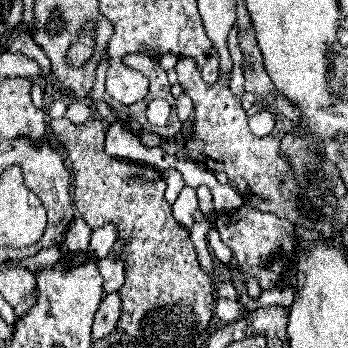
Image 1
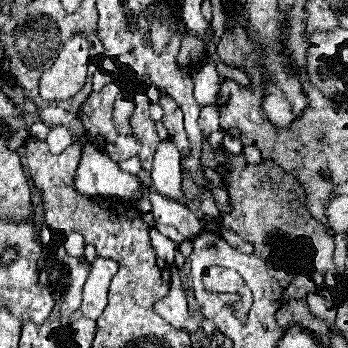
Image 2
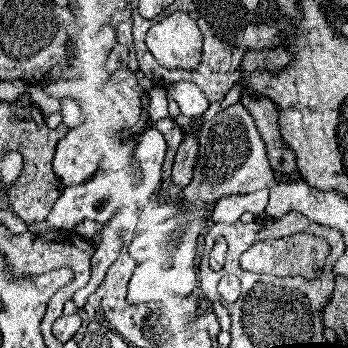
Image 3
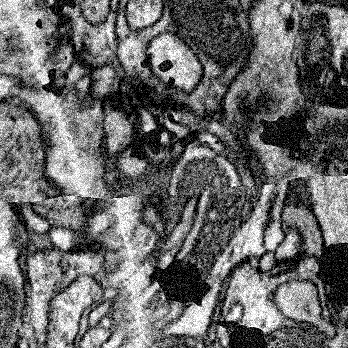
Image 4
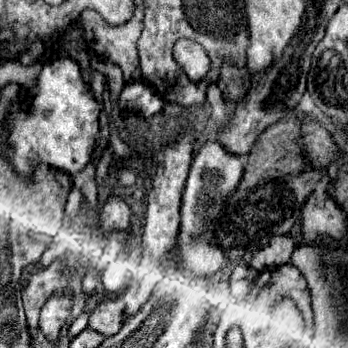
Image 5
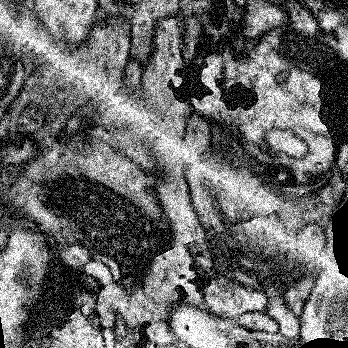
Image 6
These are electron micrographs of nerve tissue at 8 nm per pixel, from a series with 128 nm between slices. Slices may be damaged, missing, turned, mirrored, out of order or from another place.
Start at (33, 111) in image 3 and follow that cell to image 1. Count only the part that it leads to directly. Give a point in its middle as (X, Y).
(167, 302)

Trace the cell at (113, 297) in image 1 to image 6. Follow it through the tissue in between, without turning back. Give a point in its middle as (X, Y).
(259, 321)

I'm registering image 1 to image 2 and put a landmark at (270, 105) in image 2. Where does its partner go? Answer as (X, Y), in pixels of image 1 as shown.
(286, 68)

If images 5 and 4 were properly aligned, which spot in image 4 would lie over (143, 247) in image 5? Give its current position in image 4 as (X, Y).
(166, 241)

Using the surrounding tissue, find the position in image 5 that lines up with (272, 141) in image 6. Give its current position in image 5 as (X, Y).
(75, 156)

